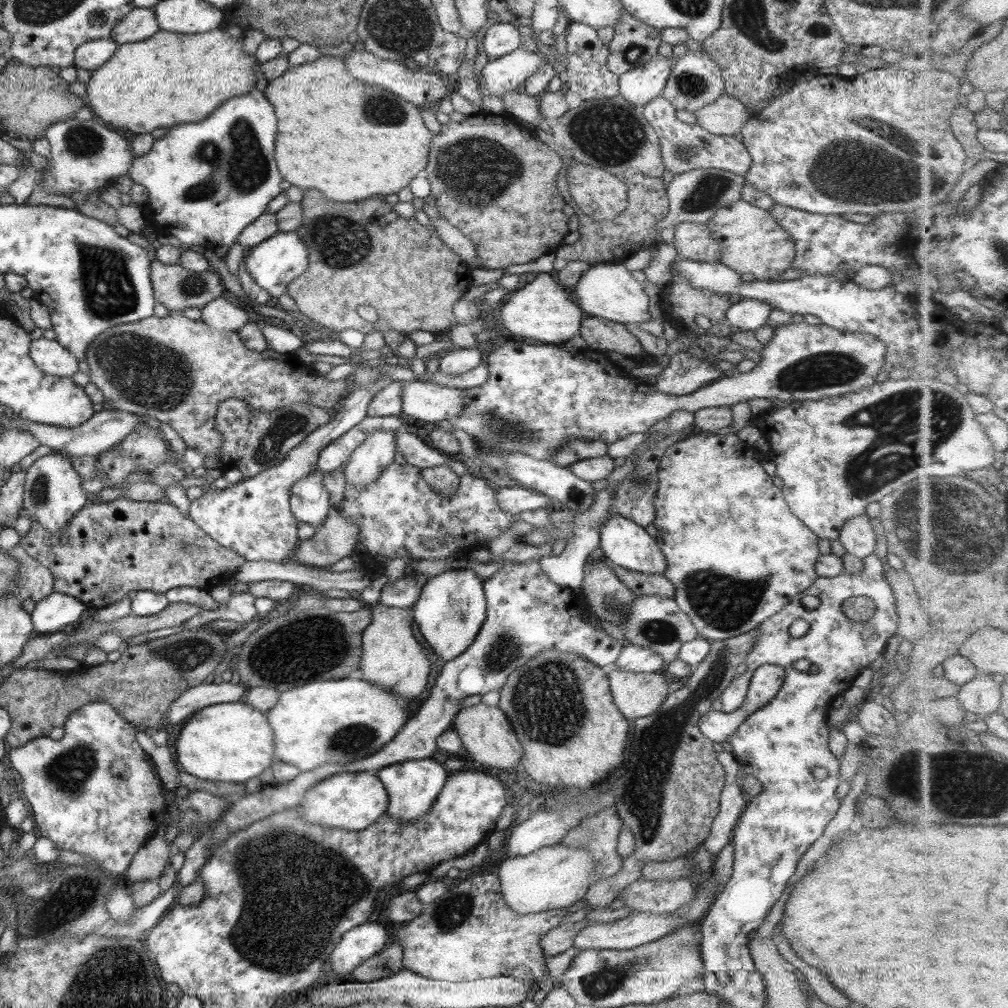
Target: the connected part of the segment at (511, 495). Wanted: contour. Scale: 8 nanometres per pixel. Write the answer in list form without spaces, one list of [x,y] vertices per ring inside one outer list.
[[[516,486],[514,488],[497,488],[495,497],[499,507],[514,516],[518,516],[519,513],[526,512],[526,510],[538,508],[550,510],[556,506],[552,498],[545,494],[525,488],[516,488]]]

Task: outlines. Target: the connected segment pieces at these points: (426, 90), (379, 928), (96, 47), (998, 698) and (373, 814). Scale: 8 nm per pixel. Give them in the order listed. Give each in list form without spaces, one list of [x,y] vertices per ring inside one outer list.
[[[359,47],[353,49],[349,56],[343,60],[350,74],[356,77],[356,80],[382,87],[419,108],[426,108],[427,106],[436,107],[442,98],[450,98],[452,93],[448,85],[445,86],[442,82],[440,73],[432,73],[430,70],[412,71],[412,69],[406,67],[404,62],[380,59],[371,52]]]
[[[370,921],[351,928],[342,935],[328,963],[336,974],[346,978],[359,964],[388,947],[388,933],[389,926]]]
[[[111,37],[92,39],[75,48],[74,66],[94,72],[105,63],[119,47]]]
[[[984,674],[964,685],[958,697],[967,710],[985,719],[1001,710],[1003,703],[1002,688],[1003,685],[996,682],[993,675]]]
[[[344,772],[332,775],[311,788],[302,799],[302,812],[312,826],[344,828],[350,832],[362,832],[376,823],[388,811],[389,794],[372,772]]]

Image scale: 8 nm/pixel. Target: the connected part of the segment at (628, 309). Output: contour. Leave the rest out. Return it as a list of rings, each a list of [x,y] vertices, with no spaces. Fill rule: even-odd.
[[[622,262],[597,263],[583,272],[576,284],[578,306],[592,317],[602,318],[627,326],[650,321],[650,304],[643,286],[632,277]]]

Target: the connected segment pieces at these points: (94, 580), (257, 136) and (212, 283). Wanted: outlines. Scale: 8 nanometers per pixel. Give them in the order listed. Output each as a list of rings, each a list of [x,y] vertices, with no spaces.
[[[117,498],[110,502],[89,501],[67,523],[61,533],[53,535],[36,521],[31,522],[27,535],[21,537],[19,545],[52,573],[54,590],[77,598],[87,608],[94,610],[120,602],[132,590],[147,590],[155,593],[168,592],[171,588],[189,586],[208,591],[214,586],[224,585],[245,563],[245,558],[220,546],[208,536],[187,512],[180,512],[173,504],[136,502]]]
[[[254,86],[245,95],[230,98],[202,122],[172,126],[144,156],[135,157],[127,176],[148,190],[148,224],[157,235],[176,236],[187,248],[206,244],[232,246],[244,228],[267,212],[268,204],[283,191],[279,185],[283,178],[274,160],[276,116],[272,106],[265,91]]]
[[[158,259],[152,260],[150,263],[151,283],[155,302],[164,304],[169,311],[181,311],[193,306],[202,308],[211,300],[218,298],[224,292],[225,287],[220,275],[213,267],[213,261],[209,263],[208,270],[202,271],[201,273],[194,273],[178,264],[164,264]]]

